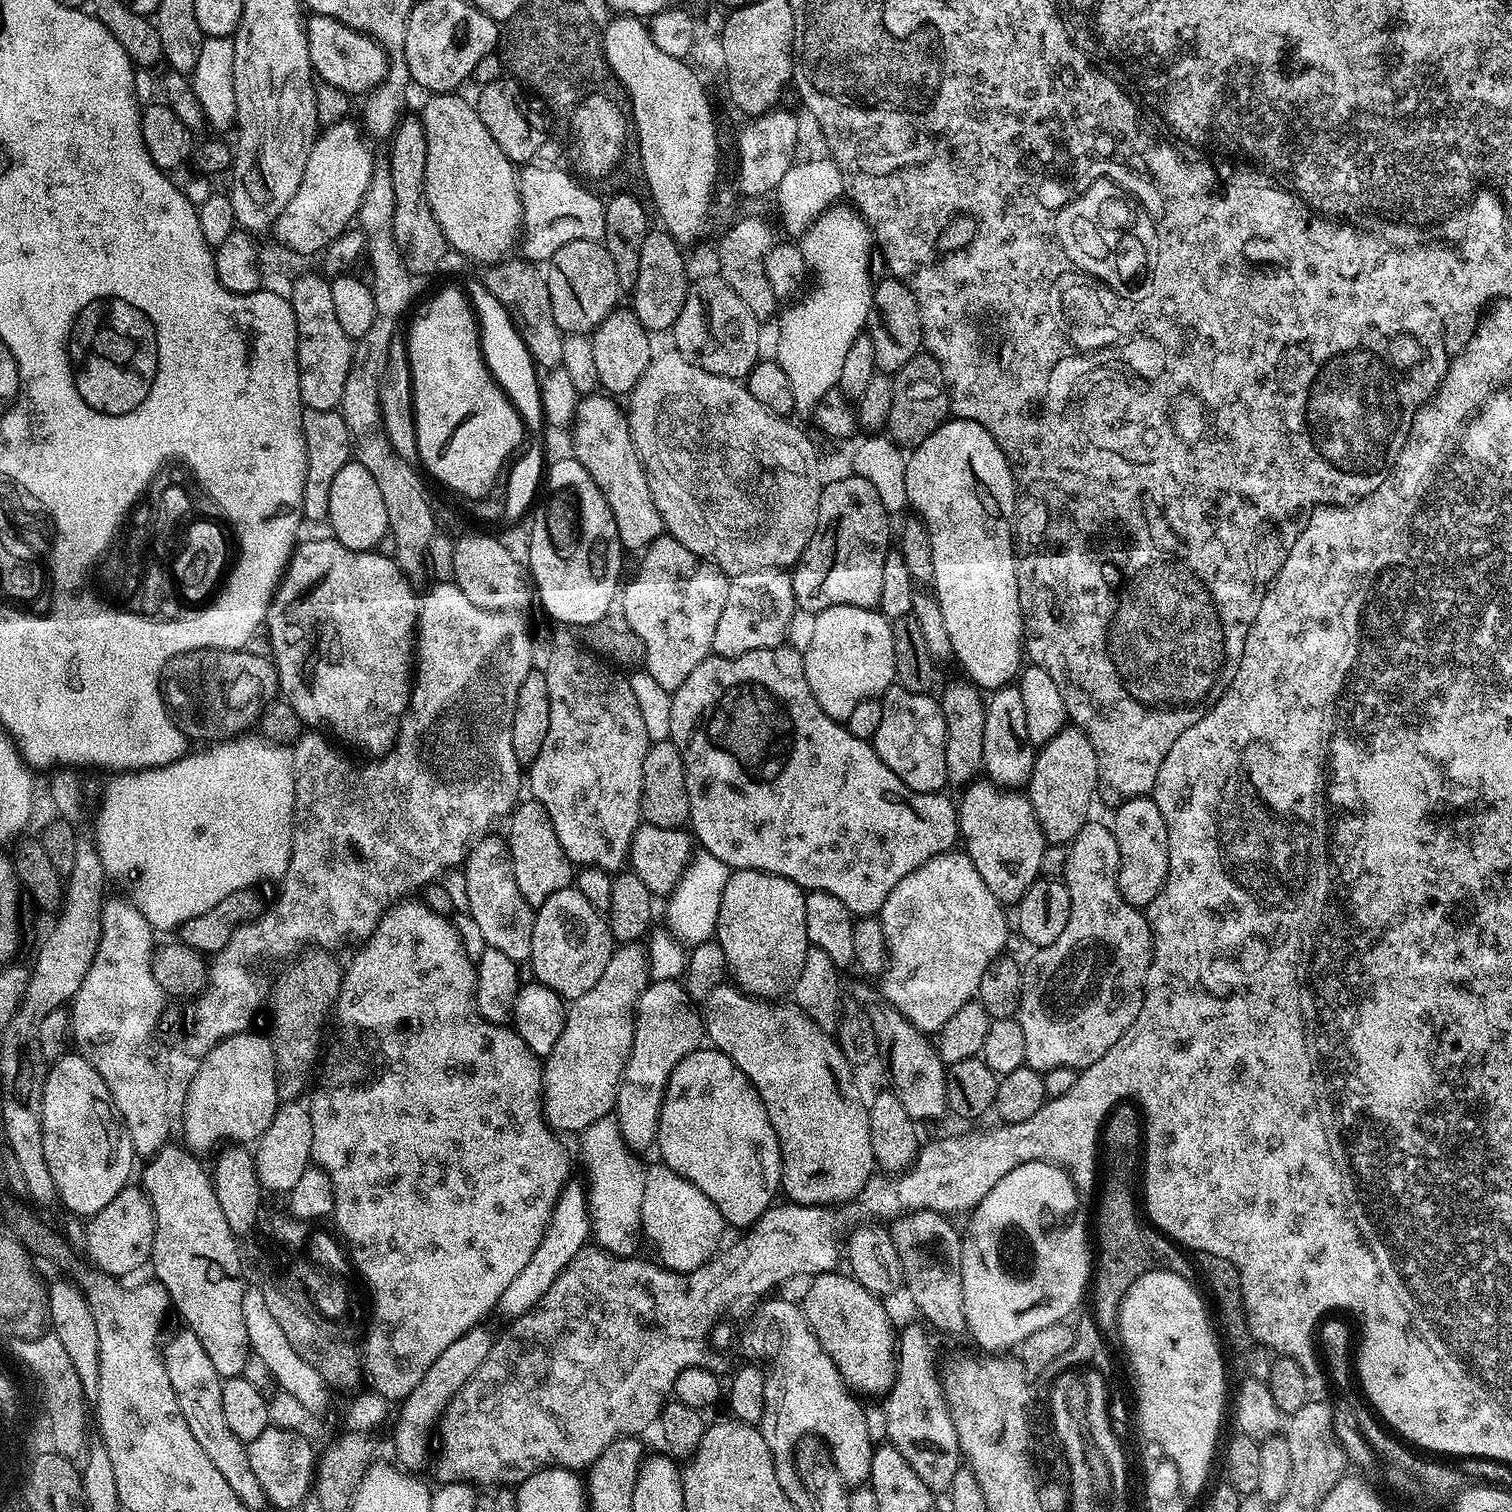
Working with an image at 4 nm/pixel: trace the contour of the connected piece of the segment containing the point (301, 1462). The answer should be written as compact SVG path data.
M269 1426L258 1438L247 1441L250 1467L258 1482L262 1482L262 1490L266 1490L273 1509L296 1508L313 1491L318 1456L315 1451L312 1453L312 1444L307 1439L307 1435L288 1428Z

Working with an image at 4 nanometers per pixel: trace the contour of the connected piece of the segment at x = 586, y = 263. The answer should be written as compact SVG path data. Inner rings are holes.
M594 240L566 242L562 250L558 250L546 262L546 279L550 290L550 306L554 306L554 322L558 322L560 331L565 334L591 334L595 332L607 316L617 311L622 295L618 282L618 270L614 270L614 258L604 249L603 243Z

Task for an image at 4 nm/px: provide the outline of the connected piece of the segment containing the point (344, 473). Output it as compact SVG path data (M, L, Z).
M349 462L338 470L334 483L330 486L330 504L328 506L327 527L332 527L331 535L342 546L359 552L373 551L388 532L386 502L378 491L378 482L366 466Z

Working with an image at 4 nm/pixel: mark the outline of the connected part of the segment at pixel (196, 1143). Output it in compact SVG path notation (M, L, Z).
M256 1030L239 1032L218 1042L197 1064L200 1065L184 1096L183 1143L200 1153L220 1139L259 1141L282 1103L276 1085L276 1055L271 1039L267 1035L259 1036Z

